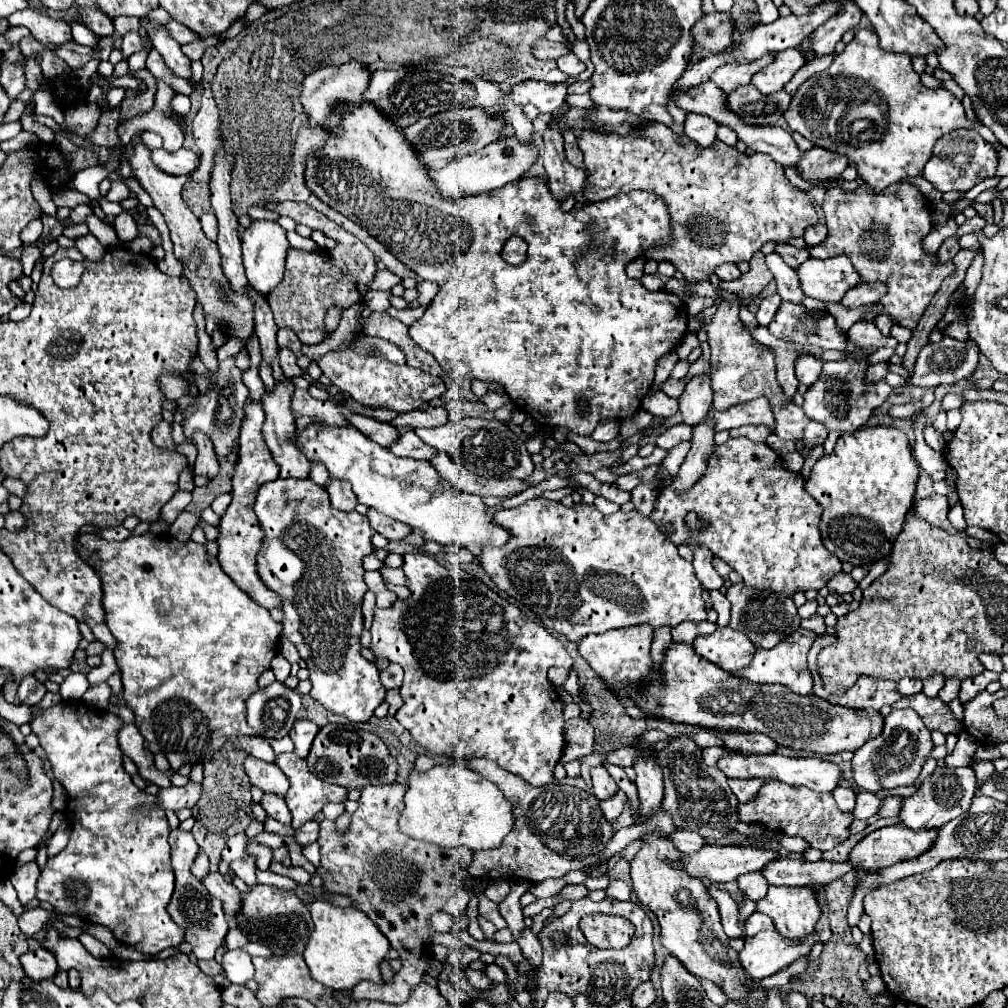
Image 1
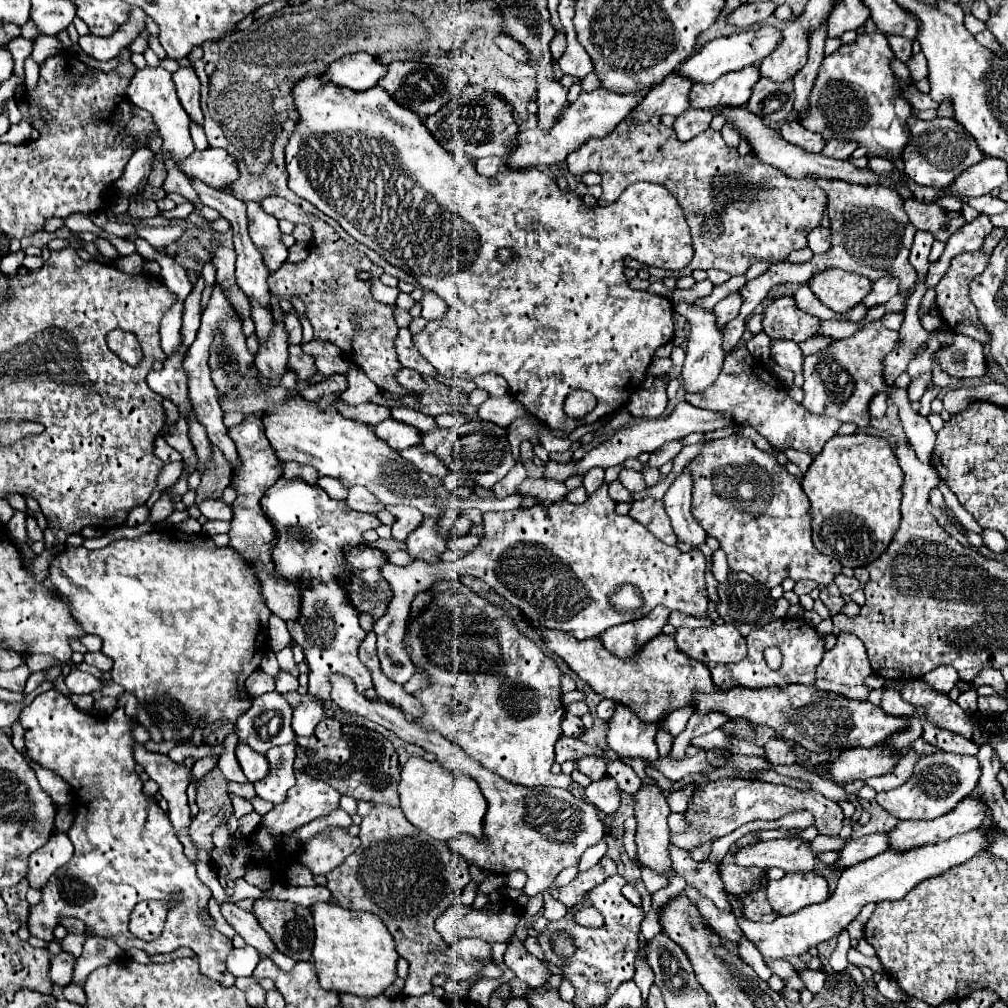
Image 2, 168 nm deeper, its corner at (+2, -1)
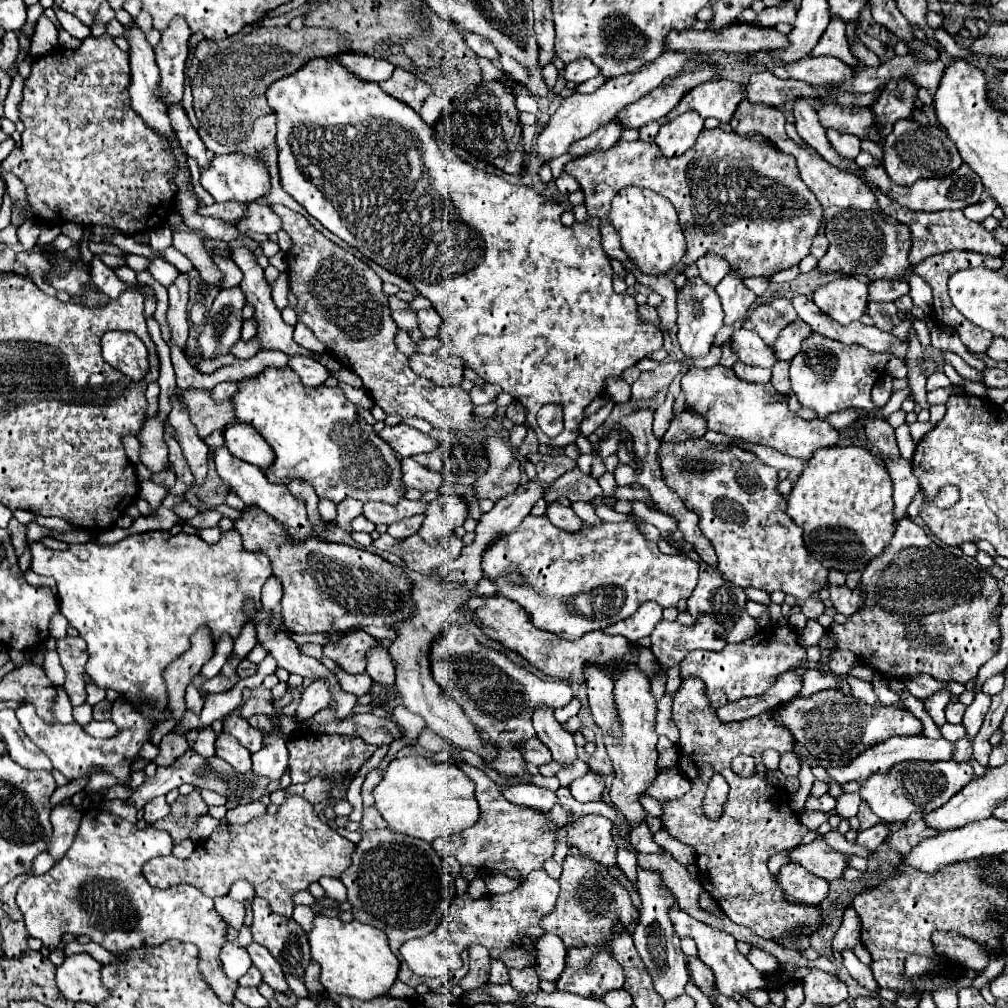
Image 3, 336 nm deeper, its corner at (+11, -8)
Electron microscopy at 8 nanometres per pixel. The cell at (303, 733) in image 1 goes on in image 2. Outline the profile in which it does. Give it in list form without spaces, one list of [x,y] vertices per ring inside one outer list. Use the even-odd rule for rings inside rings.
[[[309,697],[303,701],[299,707],[293,709],[293,731],[295,735],[305,735],[309,737],[317,723],[323,719],[323,701],[317,697]]]

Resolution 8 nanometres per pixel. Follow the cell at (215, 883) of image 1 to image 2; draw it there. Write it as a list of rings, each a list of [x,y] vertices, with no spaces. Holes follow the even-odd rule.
[[[223,903],[221,913],[227,919],[227,923],[237,931],[237,935],[241,935],[247,945],[255,947],[261,957],[269,957],[273,951],[277,951],[269,933],[265,933],[265,929],[261,929],[261,925],[253,913],[247,913],[233,903]]]

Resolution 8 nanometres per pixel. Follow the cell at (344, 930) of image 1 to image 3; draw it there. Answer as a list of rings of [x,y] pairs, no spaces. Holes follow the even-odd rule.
[[[316,916],[314,928],[308,934],[312,958],[320,964],[320,984],[330,996],[350,996],[356,1000],[372,1000],[386,994],[398,976],[398,958],[388,946],[384,932],[364,926],[356,920],[344,924],[338,918]]]

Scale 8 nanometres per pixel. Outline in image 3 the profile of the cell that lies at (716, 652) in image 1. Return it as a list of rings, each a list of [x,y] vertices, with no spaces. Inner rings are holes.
[[[710,616],[696,620],[692,628],[662,620],[660,624],[656,624],[650,638],[650,648],[664,668],[680,664],[694,650],[720,652],[726,646],[726,630],[716,624],[716,620],[710,620]]]

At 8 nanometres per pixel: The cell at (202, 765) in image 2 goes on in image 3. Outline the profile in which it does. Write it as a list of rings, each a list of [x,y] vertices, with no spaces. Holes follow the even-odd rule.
[[[202,728],[200,734],[198,734],[198,740],[192,744],[192,750],[204,758],[212,758],[216,754],[216,734],[212,732],[212,728]]]

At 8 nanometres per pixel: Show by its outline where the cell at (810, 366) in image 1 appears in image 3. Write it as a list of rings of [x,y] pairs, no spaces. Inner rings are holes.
[[[744,328],[736,330],[732,334],[732,348],[738,352],[740,360],[748,366],[760,366],[760,368],[770,368],[778,362],[776,352],[764,344],[764,340],[760,336],[756,336],[756,332],[748,332]]]

